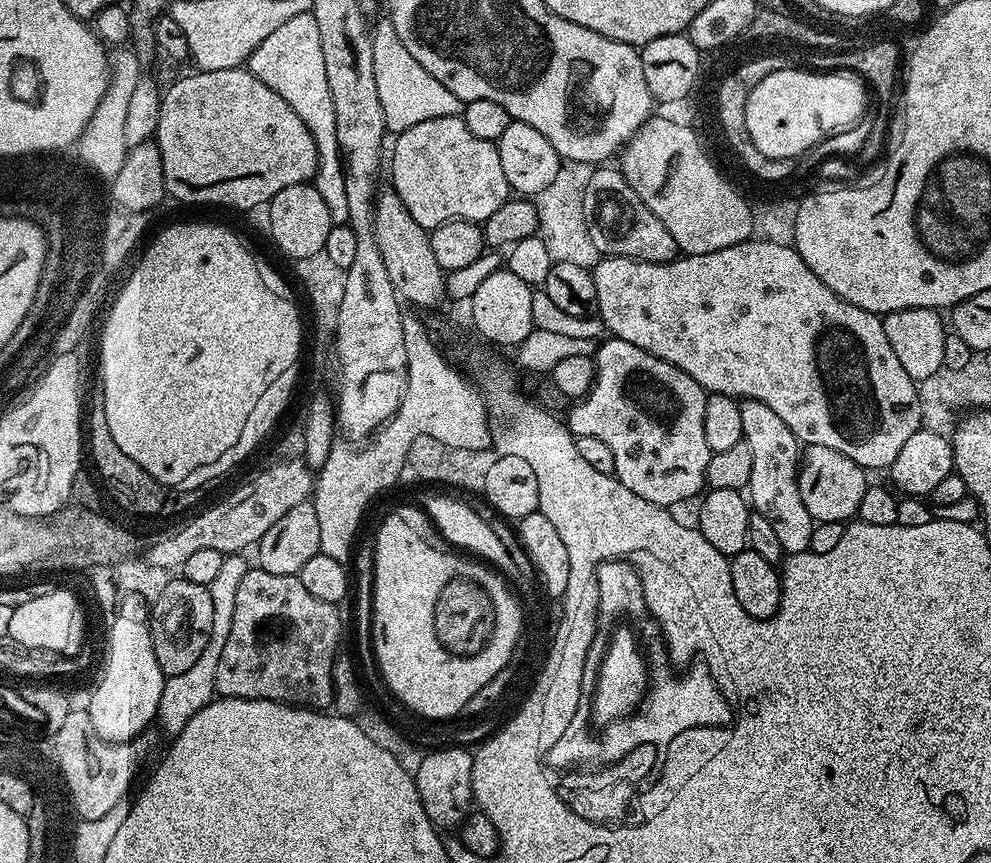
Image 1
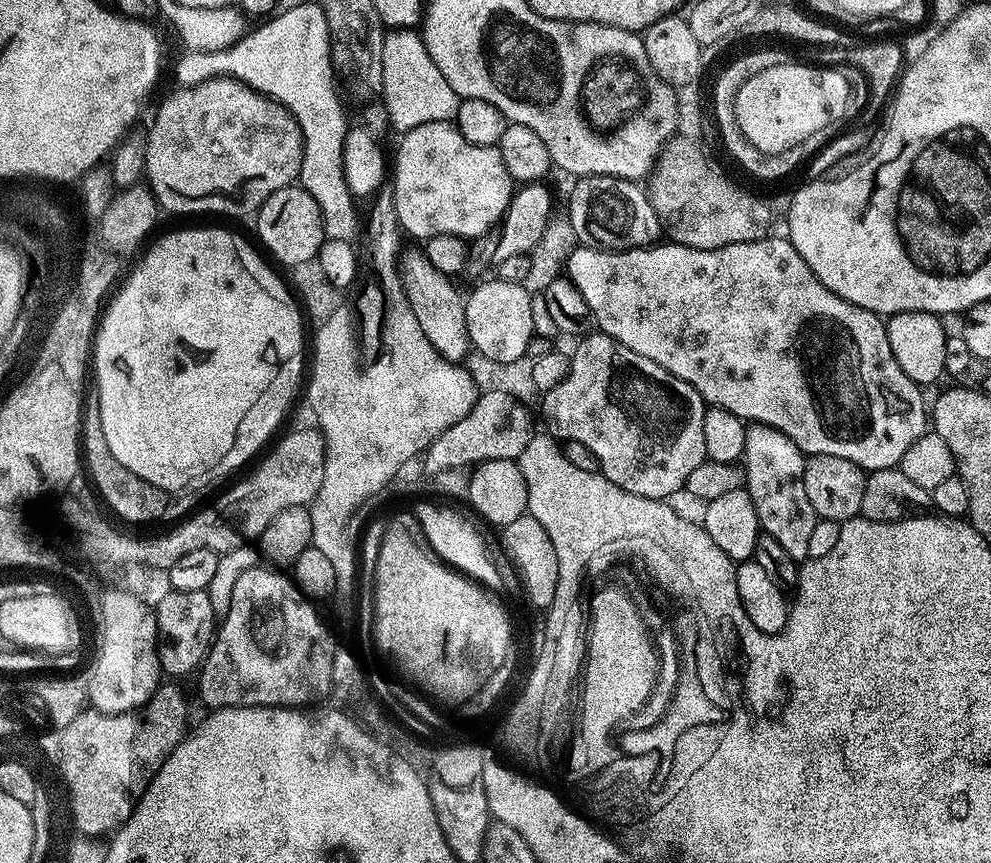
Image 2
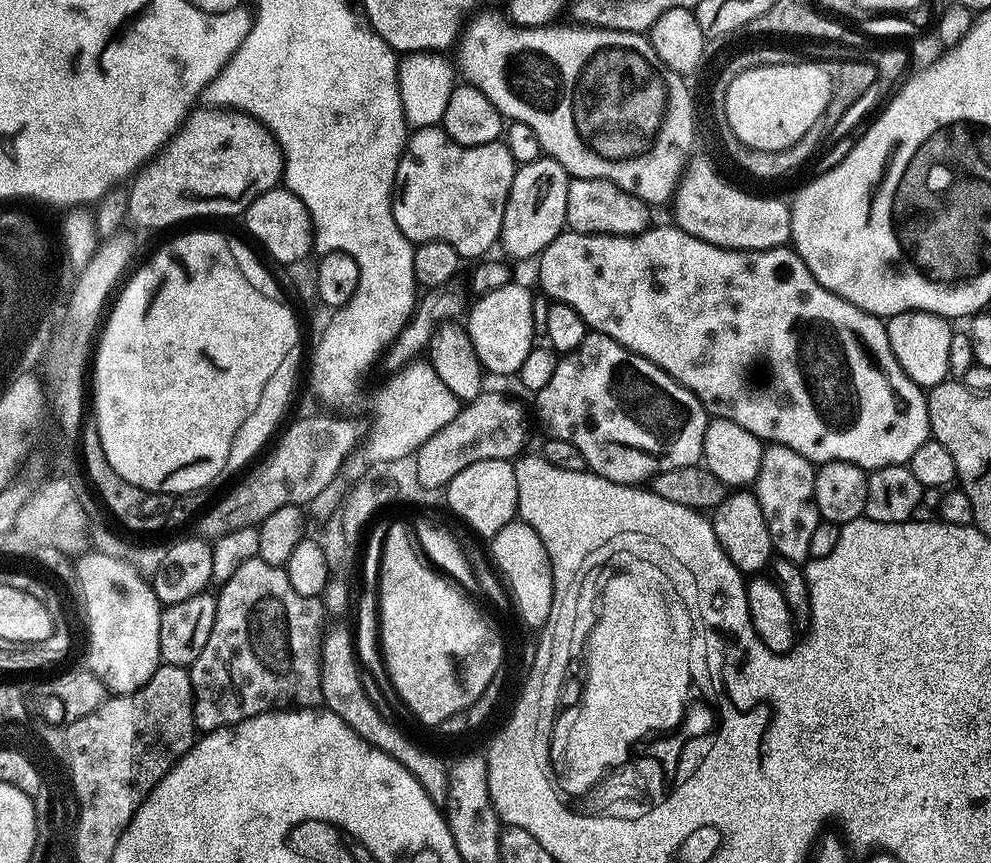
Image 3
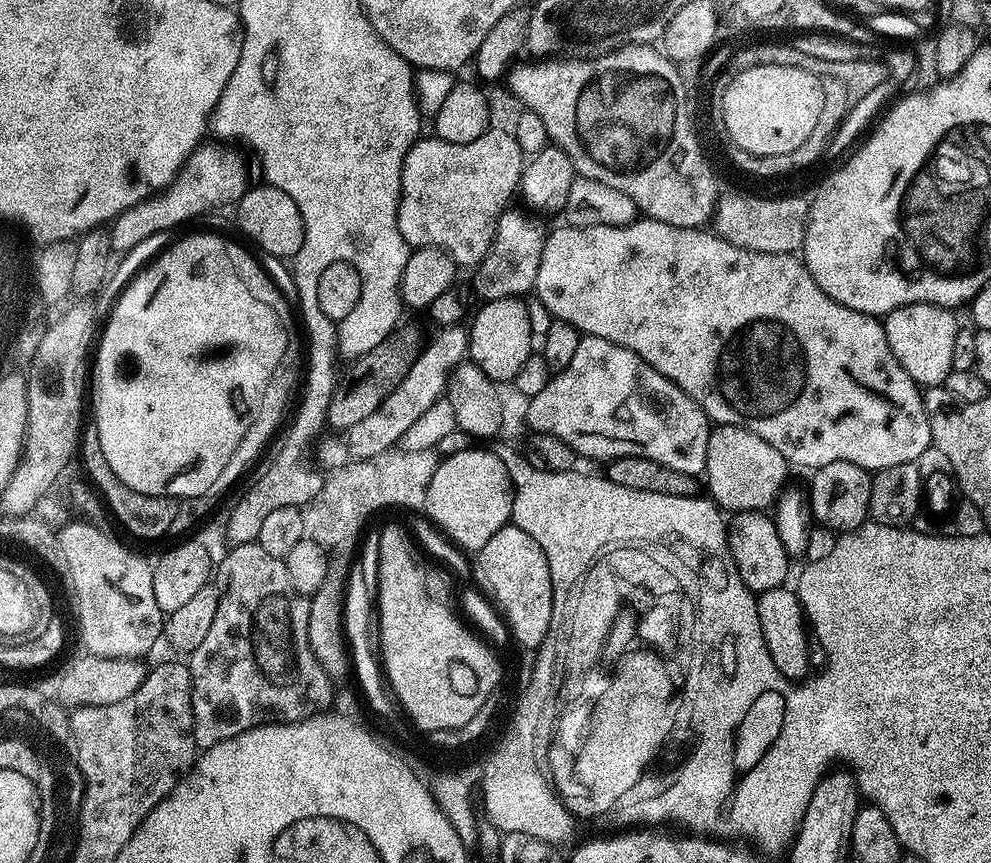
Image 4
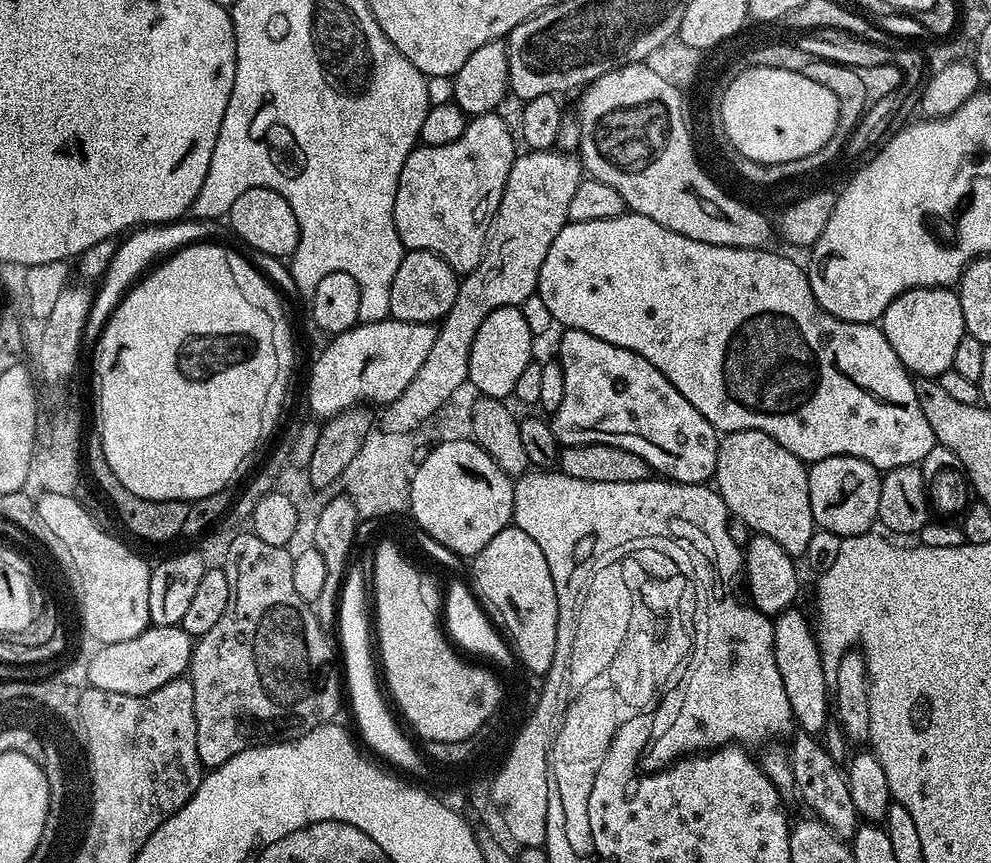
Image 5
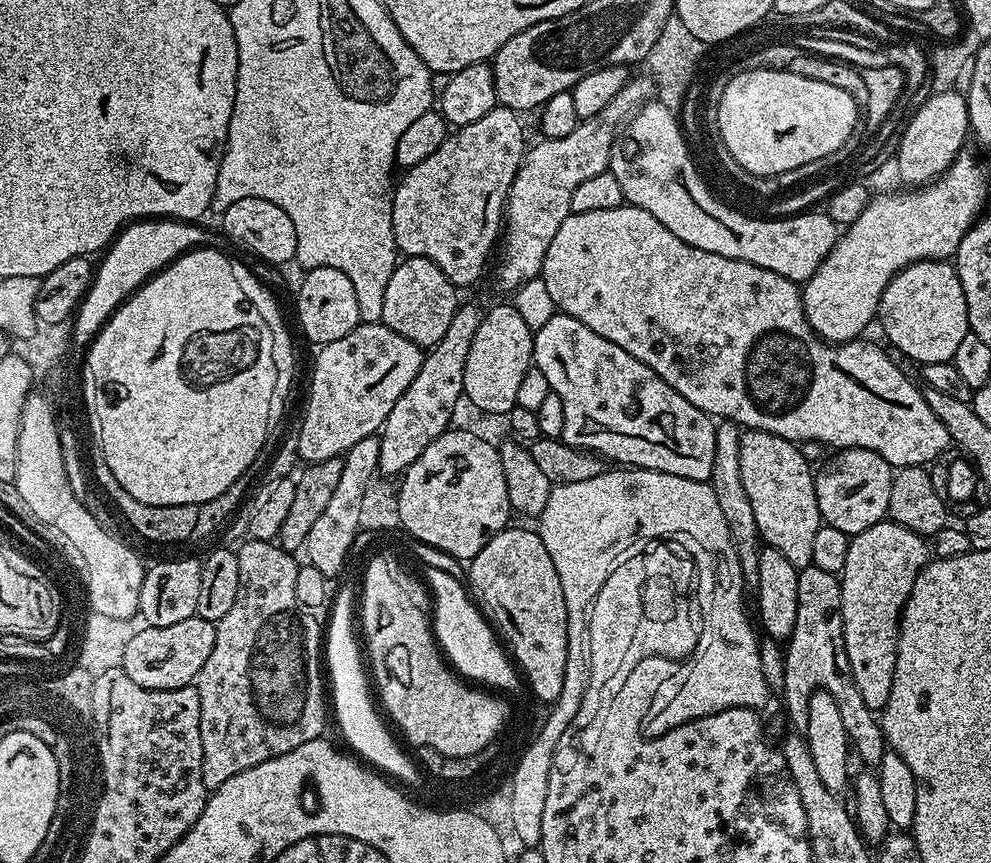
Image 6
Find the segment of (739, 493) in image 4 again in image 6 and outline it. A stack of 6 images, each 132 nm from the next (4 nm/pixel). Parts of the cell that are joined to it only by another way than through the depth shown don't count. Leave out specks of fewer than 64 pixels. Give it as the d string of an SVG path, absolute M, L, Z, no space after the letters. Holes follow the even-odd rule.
M757 428L741 431L738 463L742 489L746 490L746 498L750 498L761 541L778 550L790 566L798 570L809 567L814 554L814 534L822 526L813 465L793 441Z

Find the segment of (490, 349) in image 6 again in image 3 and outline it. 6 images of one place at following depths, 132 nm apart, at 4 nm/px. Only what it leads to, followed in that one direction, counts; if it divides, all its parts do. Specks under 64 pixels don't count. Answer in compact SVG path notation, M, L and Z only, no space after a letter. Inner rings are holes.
M510 282L498 290L477 295L468 312L466 331L485 373L514 375L519 373L526 354L534 347L534 314L530 310L533 293Z

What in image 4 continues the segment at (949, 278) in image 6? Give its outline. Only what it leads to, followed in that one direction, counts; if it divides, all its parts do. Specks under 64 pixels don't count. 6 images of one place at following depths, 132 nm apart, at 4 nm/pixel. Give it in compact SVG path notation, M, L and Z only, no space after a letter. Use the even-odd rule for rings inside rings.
M904 304L883 317L886 342L894 350L894 358L920 386L940 386L952 373L950 357L954 351L954 338L958 321L957 313L950 308L941 308L939 304Z

